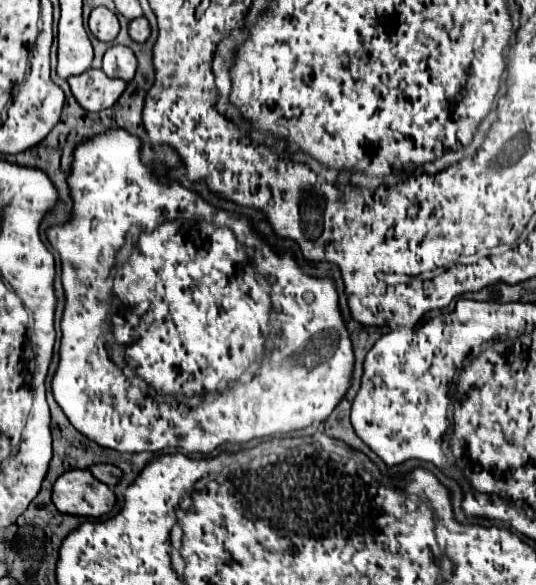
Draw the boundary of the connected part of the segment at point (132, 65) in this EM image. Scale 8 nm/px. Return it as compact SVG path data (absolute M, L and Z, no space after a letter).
M112 46L104 54L102 70L110 78L120 78L120 80L128 82L134 76L134 72L136 72L136 56L126 46Z

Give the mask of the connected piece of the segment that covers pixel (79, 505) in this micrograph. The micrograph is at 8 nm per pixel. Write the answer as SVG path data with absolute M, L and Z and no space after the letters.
M70 470L70 472L64 472L54 482L52 502L64 514L78 514L78 516L98 518L98 516L108 514L112 510L112 506L114 506L114 494L112 494L112 490L106 484L102 484L100 480L94 480L88 470Z

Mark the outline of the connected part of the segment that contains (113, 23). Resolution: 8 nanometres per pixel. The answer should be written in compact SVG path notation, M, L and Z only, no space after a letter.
M96 8L90 14L90 32L100 40L100 42L112 42L118 36L118 18L112 10L108 8Z

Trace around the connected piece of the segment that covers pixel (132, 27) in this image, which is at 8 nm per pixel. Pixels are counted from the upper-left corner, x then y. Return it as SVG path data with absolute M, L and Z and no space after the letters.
M144 16L136 18L136 20L130 20L128 24L128 34L132 40L136 42L146 42L146 38L150 36L150 26L148 26L148 20Z

